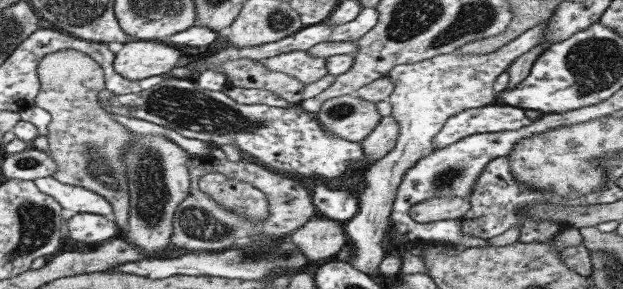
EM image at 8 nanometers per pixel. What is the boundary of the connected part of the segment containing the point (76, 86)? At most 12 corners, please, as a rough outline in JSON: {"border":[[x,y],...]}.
{"border":[[41,58],[51,177],[104,196],[127,228],[122,159],[135,132],[99,101],[104,69]]}

